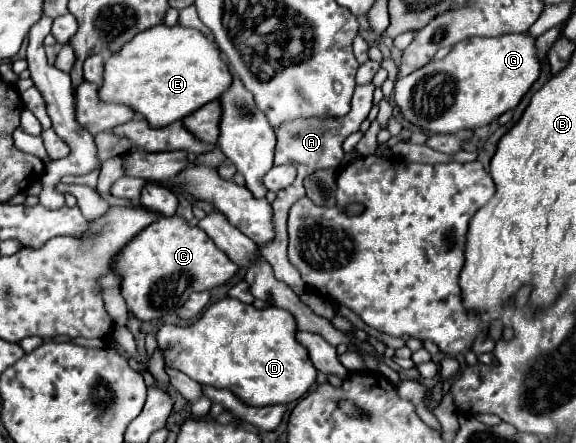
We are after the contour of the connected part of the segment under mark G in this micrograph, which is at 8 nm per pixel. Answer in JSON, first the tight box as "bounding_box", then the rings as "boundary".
{"bounding_box":[393,32,541,134],"boundary":[[[527,32],[503,34],[497,38],[469,38],[465,42],[455,44],[453,50],[443,60],[439,62],[433,60],[421,70],[415,70],[413,74],[399,78],[395,82],[393,102],[401,110],[401,116],[413,126],[421,128],[423,132],[453,134],[463,128],[475,130],[475,128],[491,124],[503,112],[513,110],[521,102],[525,92],[531,88],[531,84],[539,78],[539,70],[541,70],[541,64],[537,60],[535,38],[531,38]]]}

